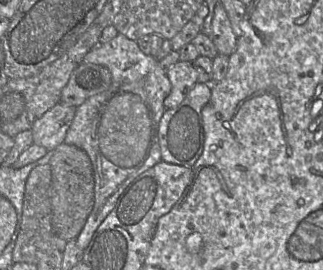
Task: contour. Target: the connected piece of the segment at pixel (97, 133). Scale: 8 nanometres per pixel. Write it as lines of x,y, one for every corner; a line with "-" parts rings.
118,35
111,41
96,45
83,58
85,64
97,64
108,68
112,82
104,92
88,98
76,108
64,142
74,145
87,153
94,170
94,206
87,222
76,238
79,248
84,250
90,243
95,231
116,205
122,190
132,178
140,175
159,163
161,151
159,145
159,122
165,112
164,100
171,92
171,82
153,56
144,54
135,40

